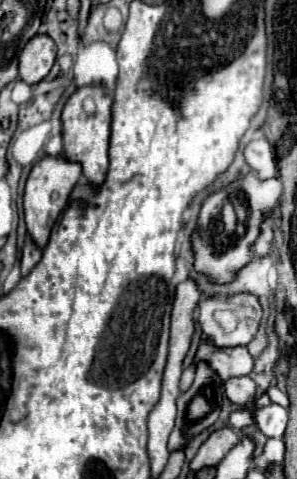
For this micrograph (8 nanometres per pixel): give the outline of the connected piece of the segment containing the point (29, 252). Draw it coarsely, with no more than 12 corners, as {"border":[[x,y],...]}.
{"border":[[27,237],[21,251],[25,277],[41,259],[41,249]]}

